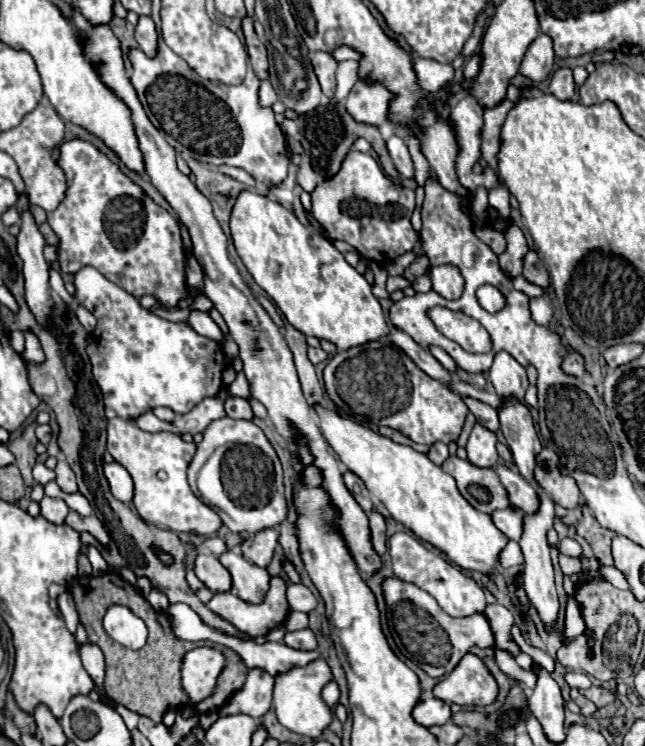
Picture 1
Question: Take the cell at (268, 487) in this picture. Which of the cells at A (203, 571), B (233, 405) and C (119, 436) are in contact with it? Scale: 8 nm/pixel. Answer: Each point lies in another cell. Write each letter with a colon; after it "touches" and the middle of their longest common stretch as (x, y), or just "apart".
A: apart
B: touches (238, 418)
C: touches (198, 495)

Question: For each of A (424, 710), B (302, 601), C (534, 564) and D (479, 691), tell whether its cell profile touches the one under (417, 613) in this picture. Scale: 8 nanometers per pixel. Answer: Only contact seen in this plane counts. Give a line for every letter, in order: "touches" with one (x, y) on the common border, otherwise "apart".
A: apart
B: apart
C: apart
D: touches (456, 666)

